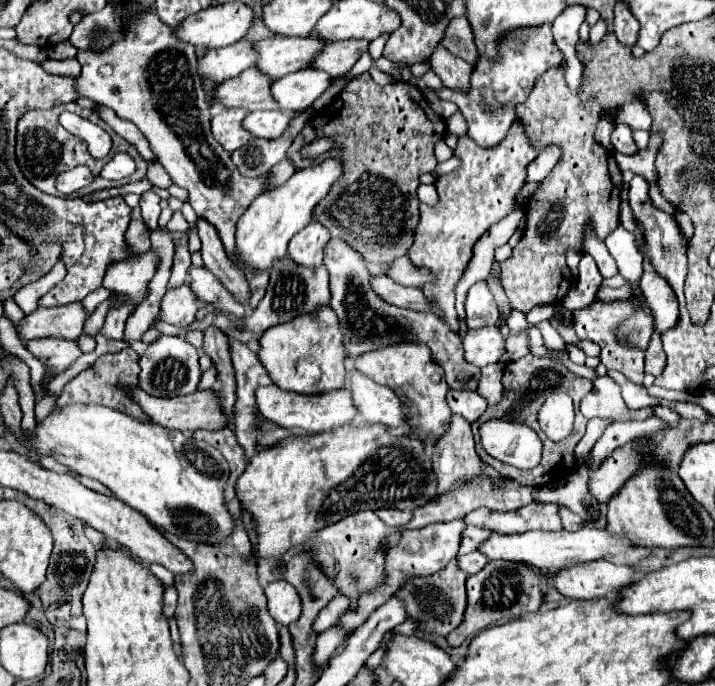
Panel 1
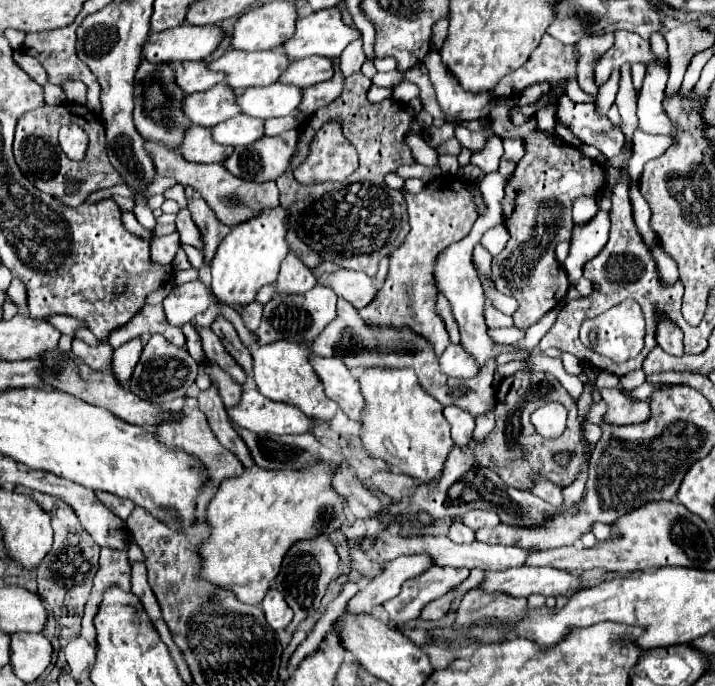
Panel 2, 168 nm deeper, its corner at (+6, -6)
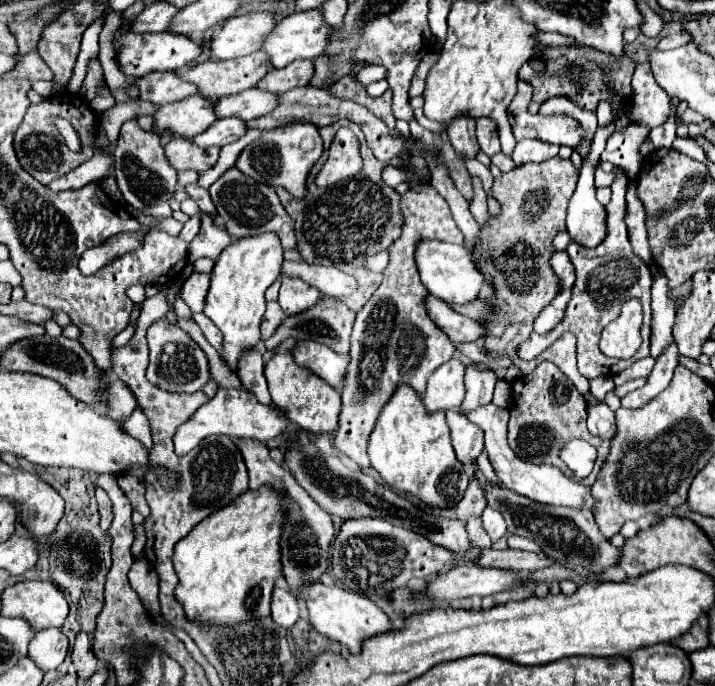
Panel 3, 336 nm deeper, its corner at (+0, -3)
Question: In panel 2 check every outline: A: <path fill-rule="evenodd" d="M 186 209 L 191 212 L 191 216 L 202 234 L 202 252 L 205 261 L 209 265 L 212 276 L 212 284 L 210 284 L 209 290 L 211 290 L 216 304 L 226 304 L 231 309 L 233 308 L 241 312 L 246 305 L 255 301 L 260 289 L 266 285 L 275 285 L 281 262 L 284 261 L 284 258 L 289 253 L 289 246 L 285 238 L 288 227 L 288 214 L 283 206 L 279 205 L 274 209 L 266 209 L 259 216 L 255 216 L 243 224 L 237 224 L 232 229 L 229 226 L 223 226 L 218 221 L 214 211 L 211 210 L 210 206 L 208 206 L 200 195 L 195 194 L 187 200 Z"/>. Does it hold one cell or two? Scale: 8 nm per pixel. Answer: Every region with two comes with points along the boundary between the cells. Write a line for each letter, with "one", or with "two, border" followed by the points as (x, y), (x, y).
A: two, border (230, 229), (216, 247), (212, 258), (207, 262)

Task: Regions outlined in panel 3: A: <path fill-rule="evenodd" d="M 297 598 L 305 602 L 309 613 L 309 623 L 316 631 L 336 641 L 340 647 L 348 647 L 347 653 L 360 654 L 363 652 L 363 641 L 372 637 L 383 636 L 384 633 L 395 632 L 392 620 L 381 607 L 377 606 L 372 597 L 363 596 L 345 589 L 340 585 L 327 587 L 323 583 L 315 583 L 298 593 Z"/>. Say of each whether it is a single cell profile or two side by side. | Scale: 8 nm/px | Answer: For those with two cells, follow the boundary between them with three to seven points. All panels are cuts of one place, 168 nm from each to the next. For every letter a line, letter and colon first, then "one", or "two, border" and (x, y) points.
A: one

